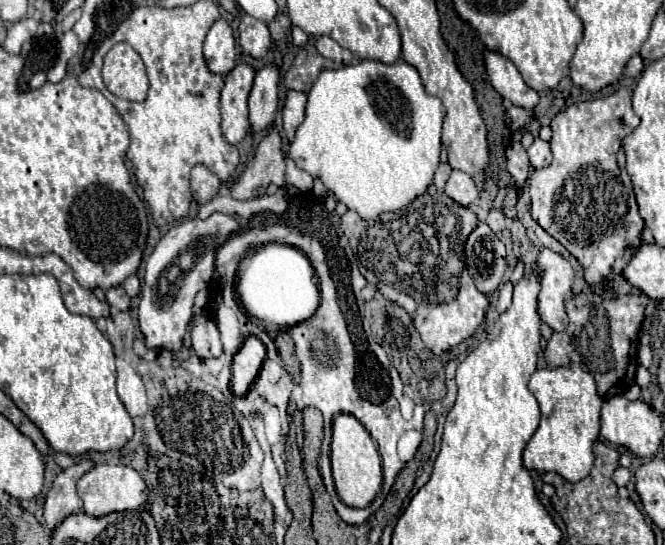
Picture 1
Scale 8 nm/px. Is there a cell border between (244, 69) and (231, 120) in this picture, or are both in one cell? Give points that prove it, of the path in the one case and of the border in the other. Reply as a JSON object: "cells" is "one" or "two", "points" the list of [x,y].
{"cells":"one","points":[[237,73],[225,106]]}

